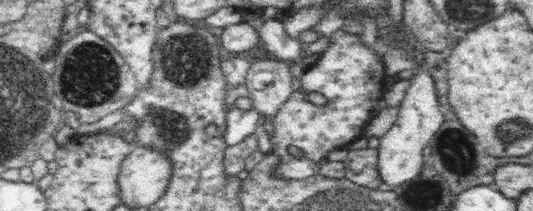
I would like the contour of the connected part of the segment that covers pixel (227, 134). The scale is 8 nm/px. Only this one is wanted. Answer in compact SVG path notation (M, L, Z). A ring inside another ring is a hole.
M234 109L224 118L224 130L222 131L223 143L225 147L233 148L240 143L245 142L249 136L258 134L259 131L259 115L254 109L248 112L241 112Z

